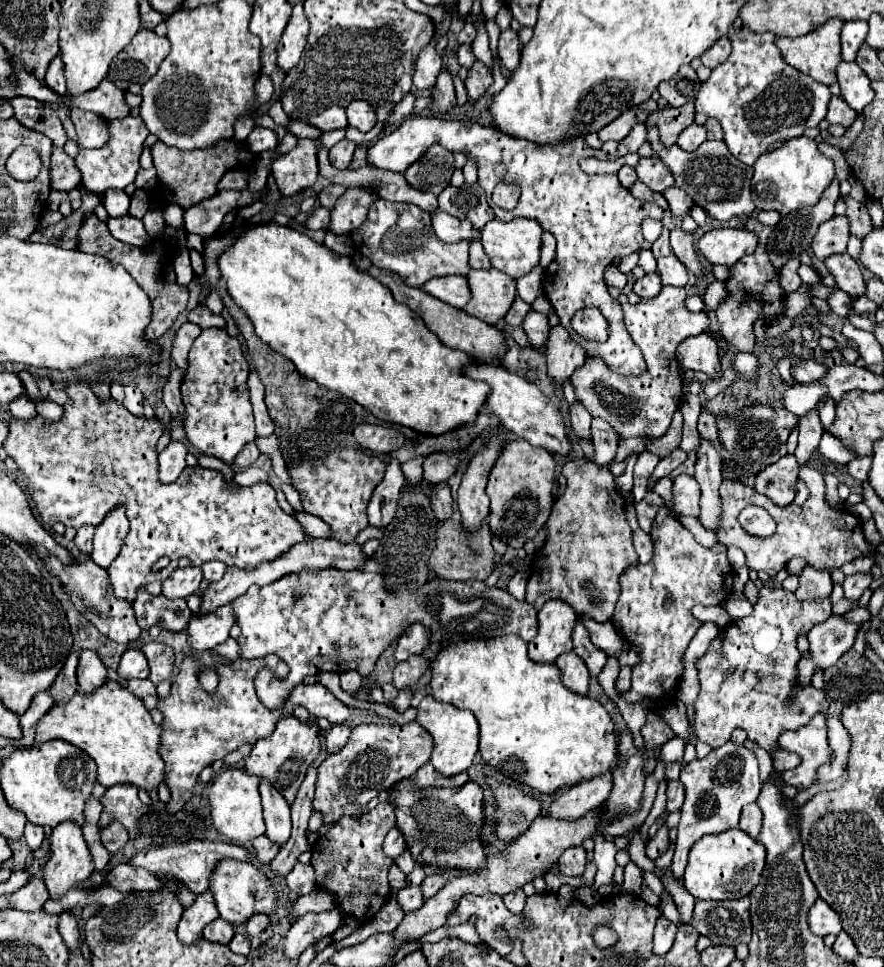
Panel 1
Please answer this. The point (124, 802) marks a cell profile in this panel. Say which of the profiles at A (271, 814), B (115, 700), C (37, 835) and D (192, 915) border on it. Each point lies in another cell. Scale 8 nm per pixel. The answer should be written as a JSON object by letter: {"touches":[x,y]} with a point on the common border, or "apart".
{"A":"apart","B":{"touches":[125,783]},"C":"apart","D":"apart"}

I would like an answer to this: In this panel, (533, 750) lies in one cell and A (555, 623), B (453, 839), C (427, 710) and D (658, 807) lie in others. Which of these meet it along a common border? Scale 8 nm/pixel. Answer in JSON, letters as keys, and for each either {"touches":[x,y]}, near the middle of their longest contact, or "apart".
{"A":{"touches":[534,660]},"B":"apart","C":{"touches":[462,709]},"D":"apart"}

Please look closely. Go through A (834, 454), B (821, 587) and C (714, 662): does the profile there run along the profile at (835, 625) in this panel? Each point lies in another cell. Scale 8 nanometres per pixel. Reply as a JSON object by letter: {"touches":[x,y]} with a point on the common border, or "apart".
{"A":"apart","B":"apart","C":{"touches":[795,670]}}

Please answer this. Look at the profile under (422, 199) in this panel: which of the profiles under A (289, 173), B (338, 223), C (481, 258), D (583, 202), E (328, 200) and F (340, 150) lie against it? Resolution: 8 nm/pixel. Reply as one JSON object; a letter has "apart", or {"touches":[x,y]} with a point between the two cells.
{"A":{"touches":[317,162]},"B":{"touches":[365,188]},"C":"apart","D":{"touches":[384,169]},"E":{"touches":[337,184]},"F":{"touches":[333,165]}}

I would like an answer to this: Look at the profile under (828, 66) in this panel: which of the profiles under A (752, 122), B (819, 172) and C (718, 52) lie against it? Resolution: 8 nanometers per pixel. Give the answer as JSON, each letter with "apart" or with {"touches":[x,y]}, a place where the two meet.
{"A":{"touches":[796,68]},"B":"apart","C":"apart"}

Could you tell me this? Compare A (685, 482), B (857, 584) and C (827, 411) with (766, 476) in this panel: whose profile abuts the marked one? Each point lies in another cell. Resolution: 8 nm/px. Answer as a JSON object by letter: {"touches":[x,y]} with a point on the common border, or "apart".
{"A":"apart","B":"apart","C":"apart"}

